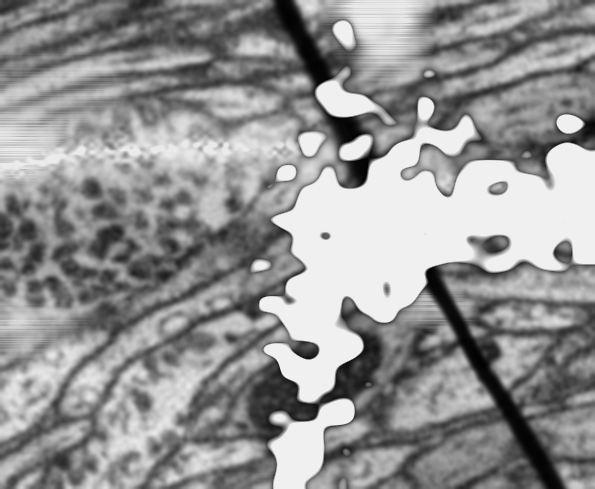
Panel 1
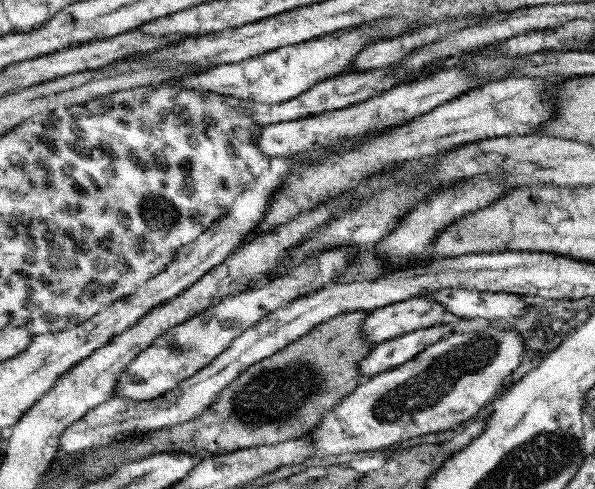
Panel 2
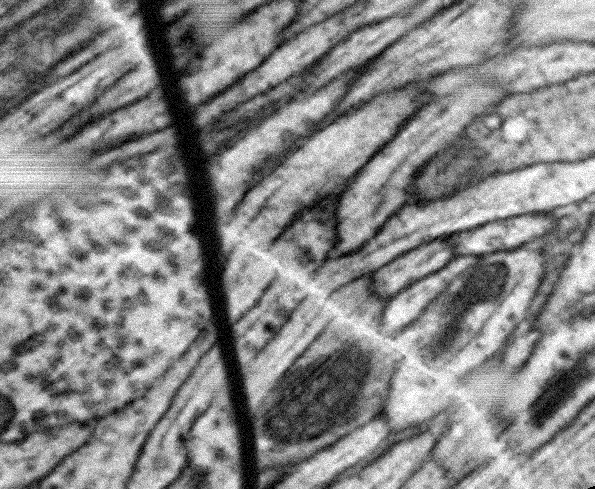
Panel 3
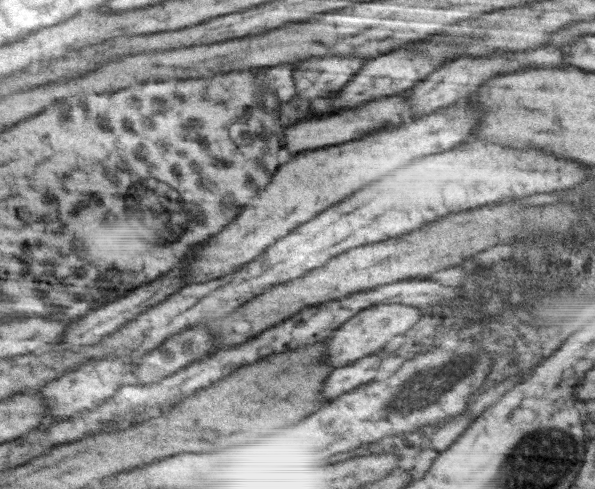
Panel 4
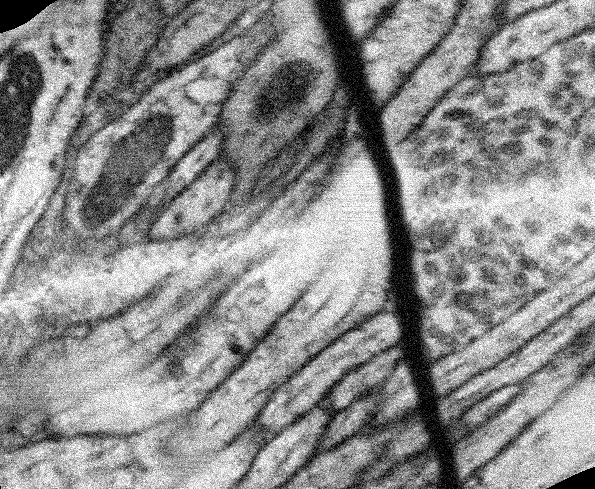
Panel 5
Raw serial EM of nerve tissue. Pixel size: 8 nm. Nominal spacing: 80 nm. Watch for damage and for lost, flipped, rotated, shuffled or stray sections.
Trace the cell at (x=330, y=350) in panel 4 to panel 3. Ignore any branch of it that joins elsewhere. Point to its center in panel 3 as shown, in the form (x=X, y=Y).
(x=428, y=259)

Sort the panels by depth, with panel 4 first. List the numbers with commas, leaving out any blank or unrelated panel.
4, 5, 2, 3, 1

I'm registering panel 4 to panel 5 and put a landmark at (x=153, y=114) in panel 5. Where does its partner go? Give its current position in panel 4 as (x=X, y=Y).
(x=389, y=423)

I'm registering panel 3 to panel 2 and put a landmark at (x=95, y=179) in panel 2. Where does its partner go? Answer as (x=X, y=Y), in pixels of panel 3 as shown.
(x=113, y=249)

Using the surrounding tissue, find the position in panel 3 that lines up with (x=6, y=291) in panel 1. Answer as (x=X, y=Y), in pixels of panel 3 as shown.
(x=47, y=390)

